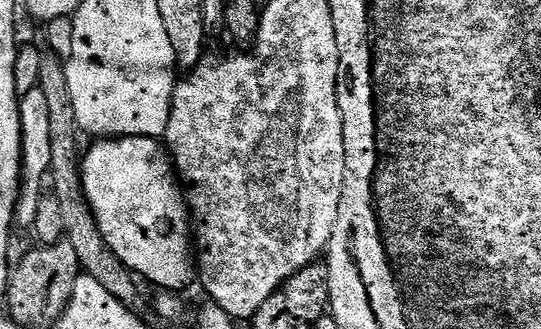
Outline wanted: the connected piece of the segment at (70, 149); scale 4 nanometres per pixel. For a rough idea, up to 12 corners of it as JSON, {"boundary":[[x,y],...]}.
{"boundary":[[41,47],[50,188],[83,275],[143,313],[137,277],[106,246],[84,198],[82,133],[65,61]]}

